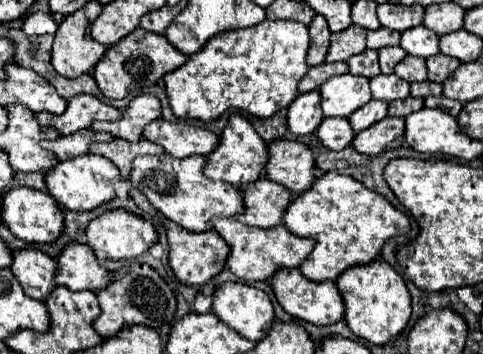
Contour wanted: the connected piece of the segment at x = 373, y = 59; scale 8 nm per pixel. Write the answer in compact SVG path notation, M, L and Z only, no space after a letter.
M365 49L361 55L355 55L351 59L347 59L349 65L349 73L351 75L363 75L363 77L375 77L379 75L379 59L377 59L377 51Z

